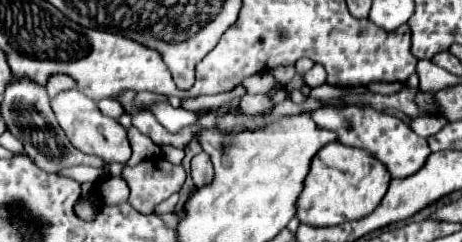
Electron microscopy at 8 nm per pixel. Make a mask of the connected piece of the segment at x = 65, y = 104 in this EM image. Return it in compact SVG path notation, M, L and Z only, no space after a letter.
M78 89L60 91L52 99L52 111L56 113L56 119L60 127L64 129L66 137L82 153L96 155L104 159L106 163L126 163L130 159L130 143L128 143L126 129L116 119L102 115L98 105L92 99L88 99L84 93L80 93Z

